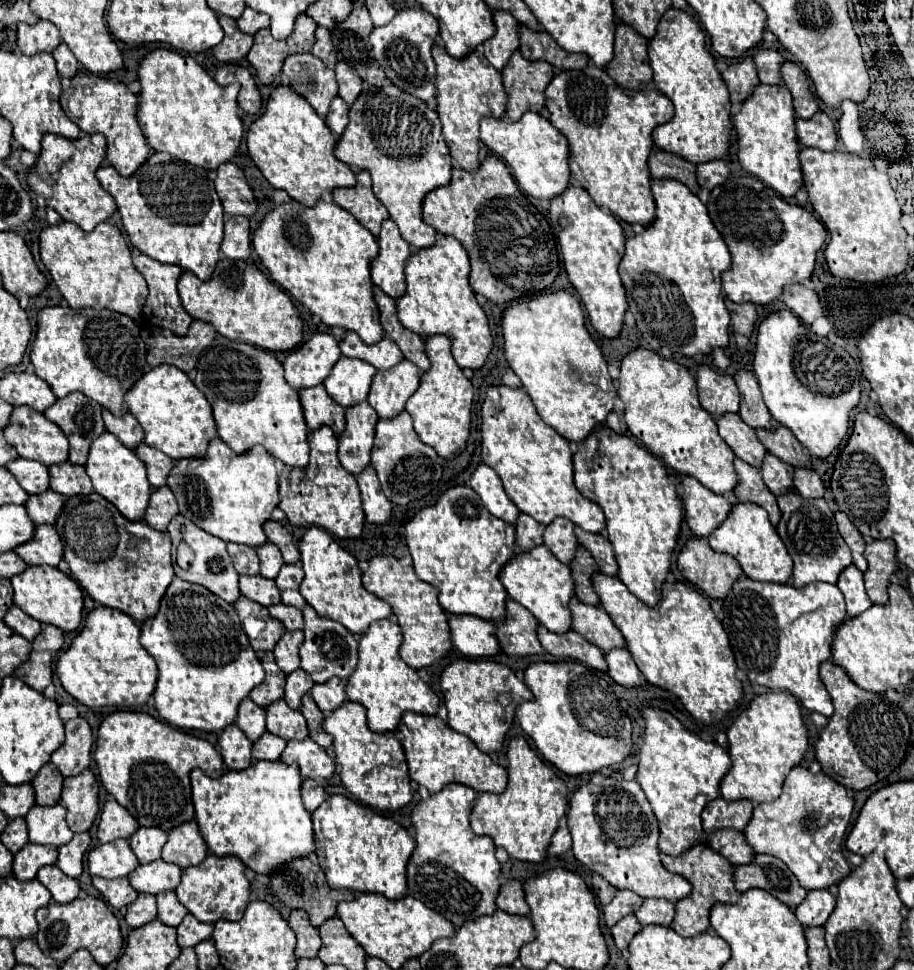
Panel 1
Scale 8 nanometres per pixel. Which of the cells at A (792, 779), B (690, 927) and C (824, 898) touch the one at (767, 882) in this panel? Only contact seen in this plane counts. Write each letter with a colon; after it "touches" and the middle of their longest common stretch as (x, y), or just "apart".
A: touches (786, 866)
B: touches (734, 881)
C: touches (802, 902)

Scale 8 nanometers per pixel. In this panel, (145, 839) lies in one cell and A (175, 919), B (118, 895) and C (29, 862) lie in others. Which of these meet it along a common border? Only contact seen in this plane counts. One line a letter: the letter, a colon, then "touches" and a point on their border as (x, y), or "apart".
A: apart
B: apart
C: apart

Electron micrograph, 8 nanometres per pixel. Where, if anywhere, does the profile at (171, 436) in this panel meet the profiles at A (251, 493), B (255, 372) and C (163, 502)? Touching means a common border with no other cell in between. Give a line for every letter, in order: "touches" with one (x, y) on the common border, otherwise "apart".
A: touches (198, 458)
B: touches (209, 405)
C: apart

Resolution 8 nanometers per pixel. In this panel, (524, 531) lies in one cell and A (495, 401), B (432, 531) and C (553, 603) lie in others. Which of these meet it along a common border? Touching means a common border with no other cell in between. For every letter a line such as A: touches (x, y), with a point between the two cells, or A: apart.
A: touches (533, 518)
B: touches (515, 539)
C: touches (531, 550)

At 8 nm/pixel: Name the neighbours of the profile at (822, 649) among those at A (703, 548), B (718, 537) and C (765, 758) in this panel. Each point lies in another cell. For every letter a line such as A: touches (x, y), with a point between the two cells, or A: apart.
A: touches (731, 588)
B: touches (764, 581)
C: touches (790, 694)

